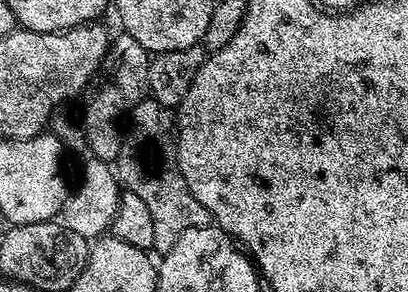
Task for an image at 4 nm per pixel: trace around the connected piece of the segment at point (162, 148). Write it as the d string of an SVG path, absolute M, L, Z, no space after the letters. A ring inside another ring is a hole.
M145 98L130 109L132 125L123 133L124 144L120 147L118 179L125 189L138 198L150 210L154 221L154 249L157 253L169 252L174 242L186 234L186 230L206 228L213 223L212 216L186 186L176 163L174 147L174 116L165 104Z

